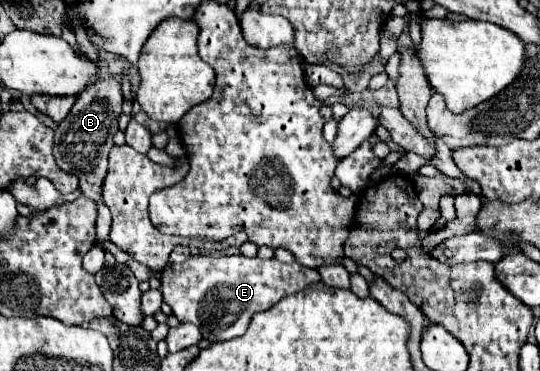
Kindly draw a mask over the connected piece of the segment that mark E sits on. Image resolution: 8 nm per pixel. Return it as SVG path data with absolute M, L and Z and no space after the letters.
M200 255L164 269L162 295L180 321L196 325L206 341L218 343L244 335L254 313L266 311L280 299L318 281L320 273L316 269L302 267L296 261L280 263L278 259L264 261L244 255Z

